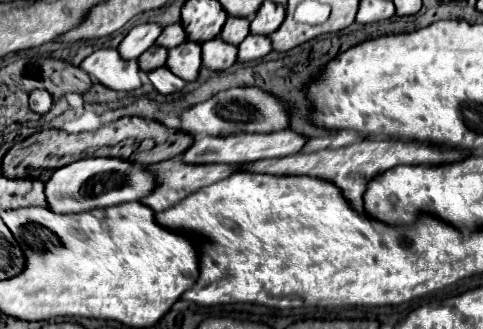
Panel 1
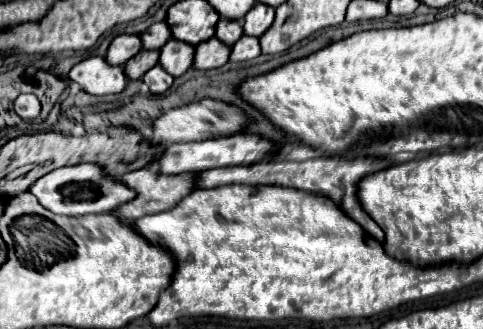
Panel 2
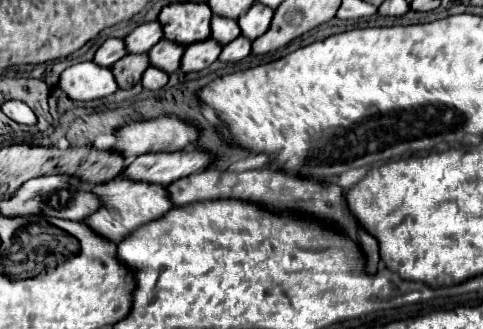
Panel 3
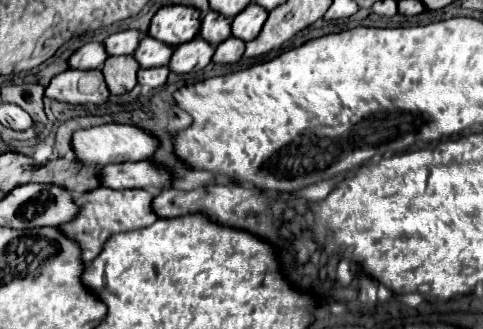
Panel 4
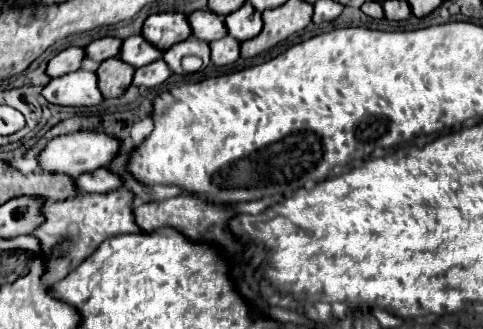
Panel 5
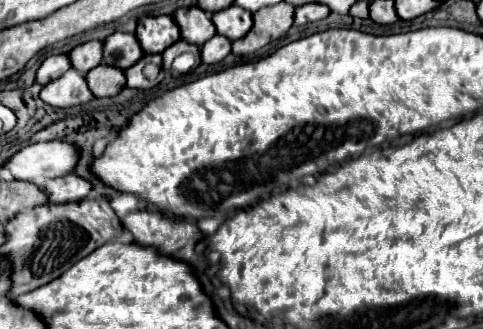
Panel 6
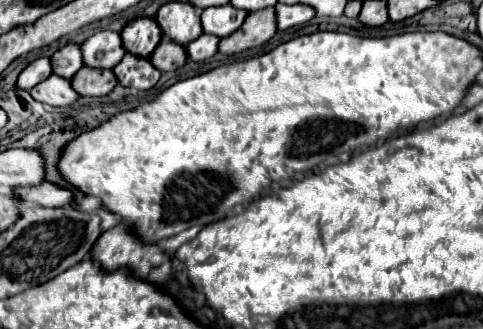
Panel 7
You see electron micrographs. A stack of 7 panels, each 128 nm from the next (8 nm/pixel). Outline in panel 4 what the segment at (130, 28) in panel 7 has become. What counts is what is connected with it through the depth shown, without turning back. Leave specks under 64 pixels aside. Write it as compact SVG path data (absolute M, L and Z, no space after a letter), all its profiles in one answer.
M164 6L154 14L148 34L160 42L178 46L198 36L200 18L202 14L194 6Z

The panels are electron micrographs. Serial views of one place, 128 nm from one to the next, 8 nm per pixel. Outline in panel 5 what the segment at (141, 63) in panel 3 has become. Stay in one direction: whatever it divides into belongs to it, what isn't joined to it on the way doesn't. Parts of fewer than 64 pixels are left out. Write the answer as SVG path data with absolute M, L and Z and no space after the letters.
M108 58L98 68L98 88L104 98L118 98L132 84L134 68L120 62L118 58Z

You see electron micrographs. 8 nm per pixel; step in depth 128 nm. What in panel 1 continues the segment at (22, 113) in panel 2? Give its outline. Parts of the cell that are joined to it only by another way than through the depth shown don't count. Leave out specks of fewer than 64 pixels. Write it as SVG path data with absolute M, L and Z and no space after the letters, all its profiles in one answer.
M32 90L30 92L30 108L38 114L46 114L52 108L52 94L44 90Z

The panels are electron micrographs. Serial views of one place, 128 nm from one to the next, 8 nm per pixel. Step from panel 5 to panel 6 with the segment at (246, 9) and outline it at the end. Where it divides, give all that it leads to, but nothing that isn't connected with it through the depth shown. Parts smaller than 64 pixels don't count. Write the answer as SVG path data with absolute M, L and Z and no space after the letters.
M230 6L226 10L220 10L212 16L212 22L218 30L218 34L226 36L228 40L240 40L242 36L246 36L246 32L252 30L254 18L248 10L240 8L240 6Z

